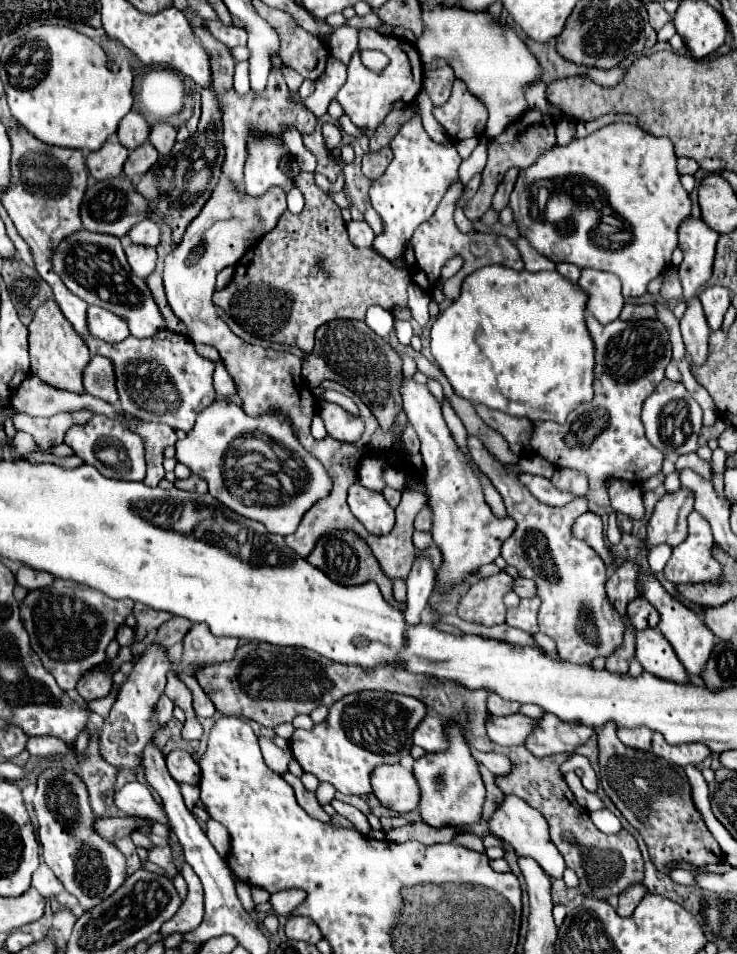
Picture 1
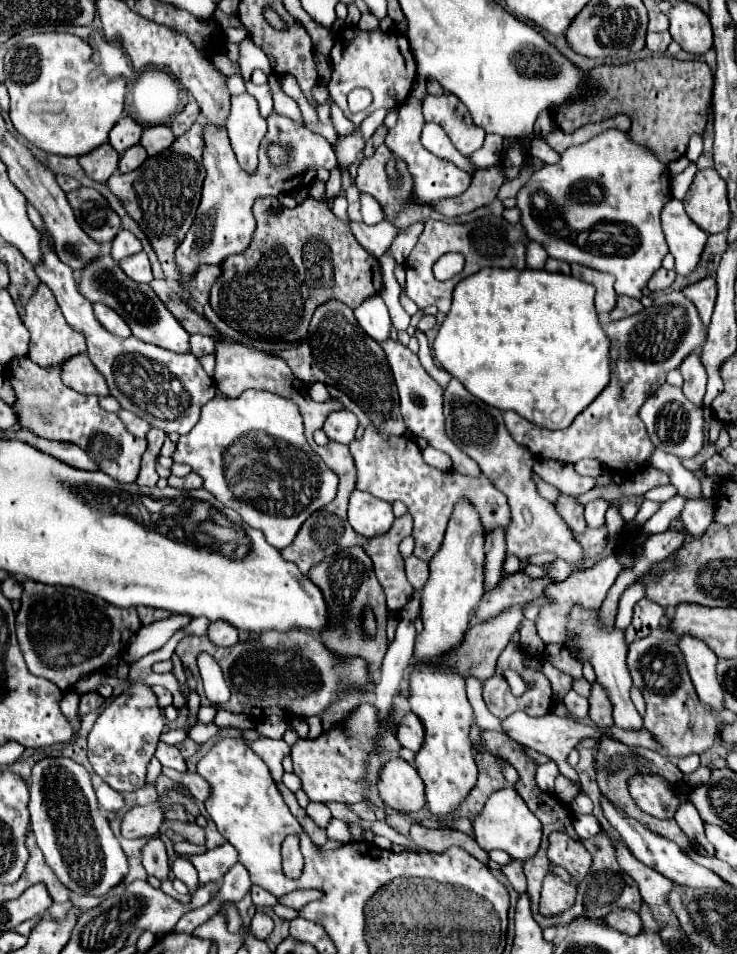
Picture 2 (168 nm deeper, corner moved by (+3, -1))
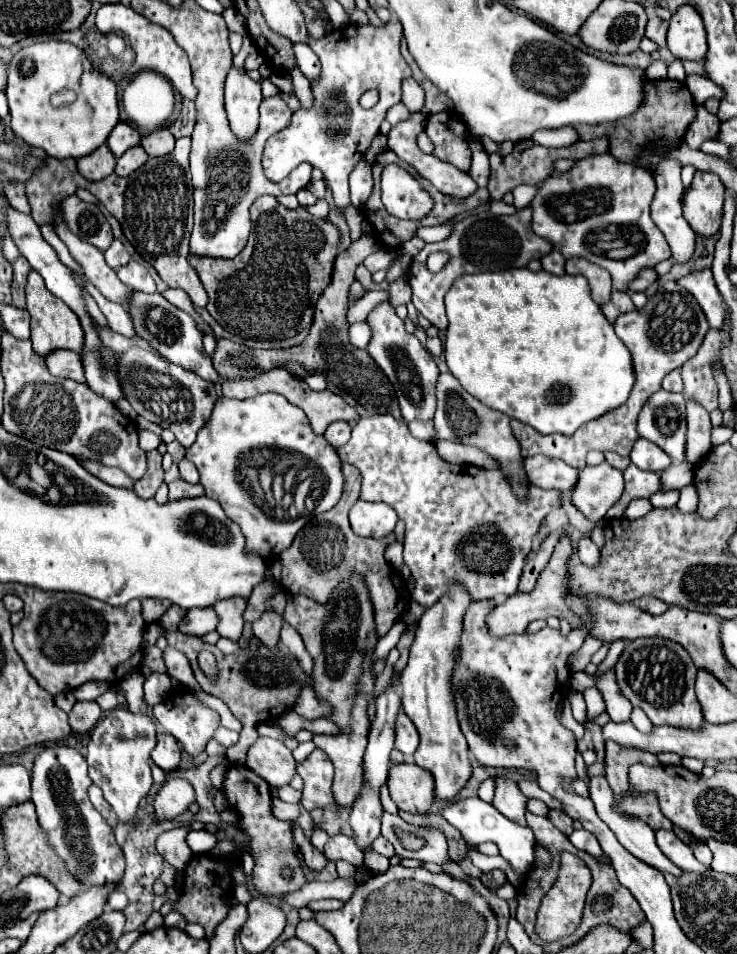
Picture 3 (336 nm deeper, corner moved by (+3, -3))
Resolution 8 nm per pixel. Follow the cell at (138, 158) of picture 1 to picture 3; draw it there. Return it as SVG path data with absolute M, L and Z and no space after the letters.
M136 145L136 147L128 149L128 151L118 159L116 175L126 177L126 175L134 173L140 165L144 165L144 163L146 163L146 159L148 159L148 155L146 155L146 151L144 151L140 145Z

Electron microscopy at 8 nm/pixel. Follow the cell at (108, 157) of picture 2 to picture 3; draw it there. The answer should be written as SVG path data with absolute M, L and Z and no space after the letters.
M102 145L88 157L78 159L78 173L82 173L82 177L88 181L100 181L112 175L114 167L116 167L116 157L108 149L108 145Z

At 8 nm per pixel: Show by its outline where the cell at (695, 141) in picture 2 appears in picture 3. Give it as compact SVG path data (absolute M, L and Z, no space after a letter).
M698 105L698 117L694 125L688 129L688 135L684 135L684 141L690 149L700 149L700 145L708 139L714 139L720 133L720 119L704 109L704 105Z

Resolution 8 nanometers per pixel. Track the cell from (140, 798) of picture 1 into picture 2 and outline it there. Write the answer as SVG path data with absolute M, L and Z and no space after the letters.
M100 783L96 787L96 797L98 797L98 803L104 811L120 811L124 807L124 799L120 793L116 793L114 789L110 789L106 783Z

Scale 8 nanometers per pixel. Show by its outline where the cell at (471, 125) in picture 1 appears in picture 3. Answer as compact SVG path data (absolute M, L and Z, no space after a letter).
M448 109L430 115L426 123L426 133L436 145L436 157L456 165L462 171L468 171L472 157L472 149L468 145L468 127L456 111Z

